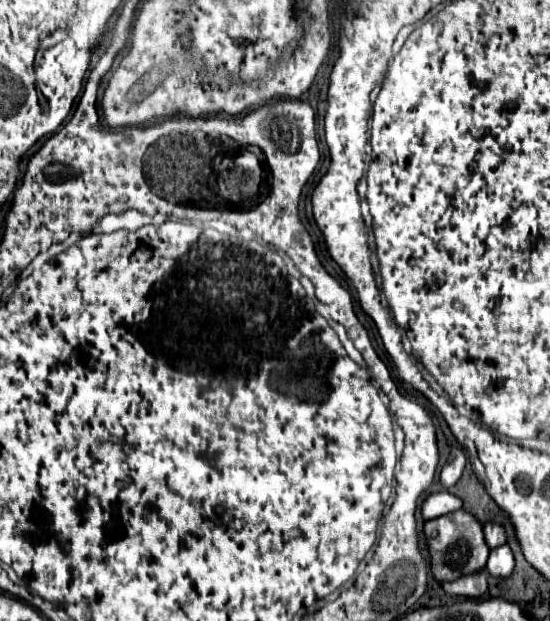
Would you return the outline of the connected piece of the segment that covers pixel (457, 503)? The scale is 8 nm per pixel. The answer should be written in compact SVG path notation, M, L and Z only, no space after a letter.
M441 491L441 493L429 495L421 511L423 511L423 519L437 519L437 517L443 517L459 509L463 509L463 501L449 491Z

